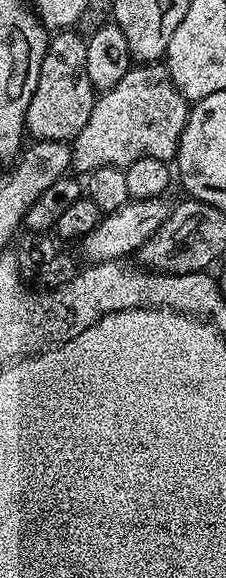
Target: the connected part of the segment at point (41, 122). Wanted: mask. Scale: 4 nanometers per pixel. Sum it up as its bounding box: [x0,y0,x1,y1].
[25,29,97,141]

